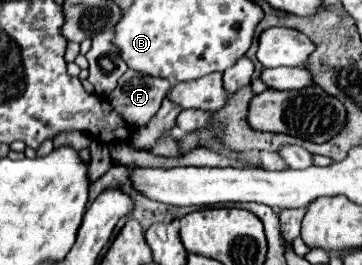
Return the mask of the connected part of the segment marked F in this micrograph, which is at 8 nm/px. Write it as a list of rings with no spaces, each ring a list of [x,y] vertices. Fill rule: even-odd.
[[[127,70],[117,88],[109,94],[113,110],[131,126],[145,126],[161,108],[171,84],[163,78],[153,78],[135,70]]]

